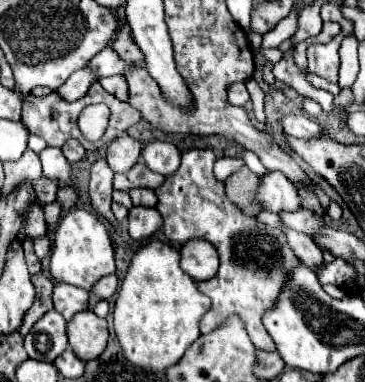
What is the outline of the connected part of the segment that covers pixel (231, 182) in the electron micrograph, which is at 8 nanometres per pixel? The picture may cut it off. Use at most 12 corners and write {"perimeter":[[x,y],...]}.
{"perimeter":[[245,165],[225,179],[227,197],[245,211],[259,215],[255,199],[263,175]]}

